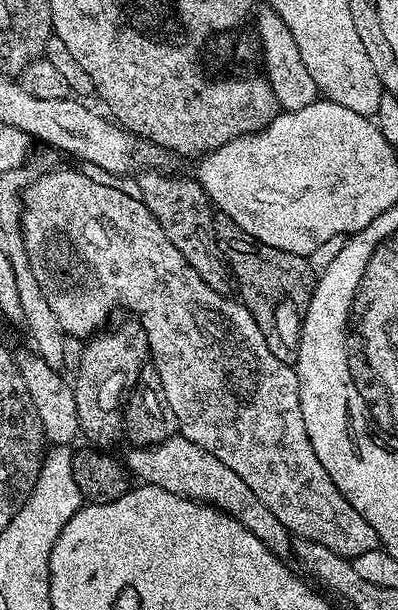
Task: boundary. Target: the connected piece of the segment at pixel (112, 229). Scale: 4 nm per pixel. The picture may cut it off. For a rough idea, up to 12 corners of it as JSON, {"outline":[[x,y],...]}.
{"outline":[[136,193],[21,196],[62,334],[139,316],[180,437],[290,535],[375,528],[319,464],[290,363]]}

